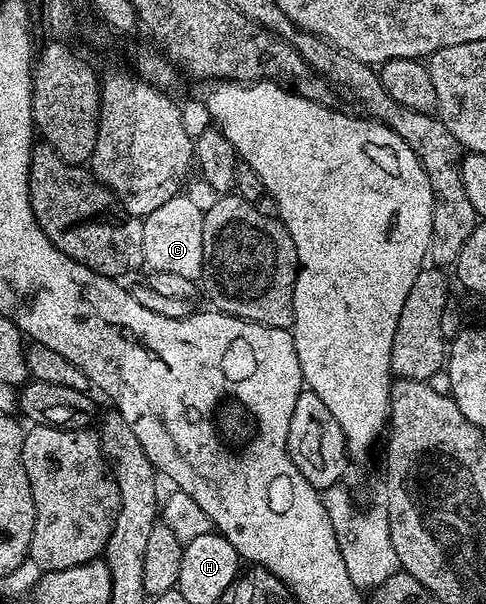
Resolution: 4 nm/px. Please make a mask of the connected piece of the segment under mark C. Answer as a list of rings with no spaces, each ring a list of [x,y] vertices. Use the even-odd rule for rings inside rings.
[[[186,193],[174,195],[165,205],[153,209],[143,219],[143,232],[145,233],[145,253],[143,262],[151,271],[161,273],[177,273],[181,277],[189,277],[192,281],[202,280],[203,277],[203,213],[204,208],[198,207]]]

